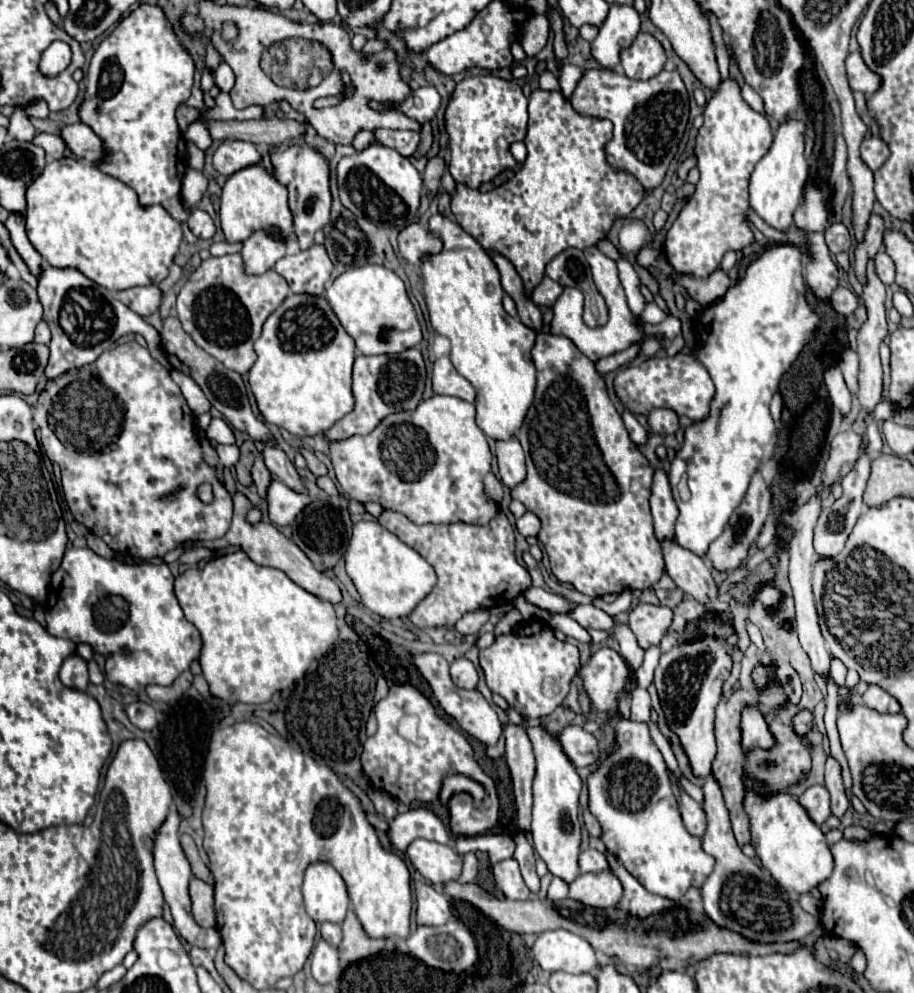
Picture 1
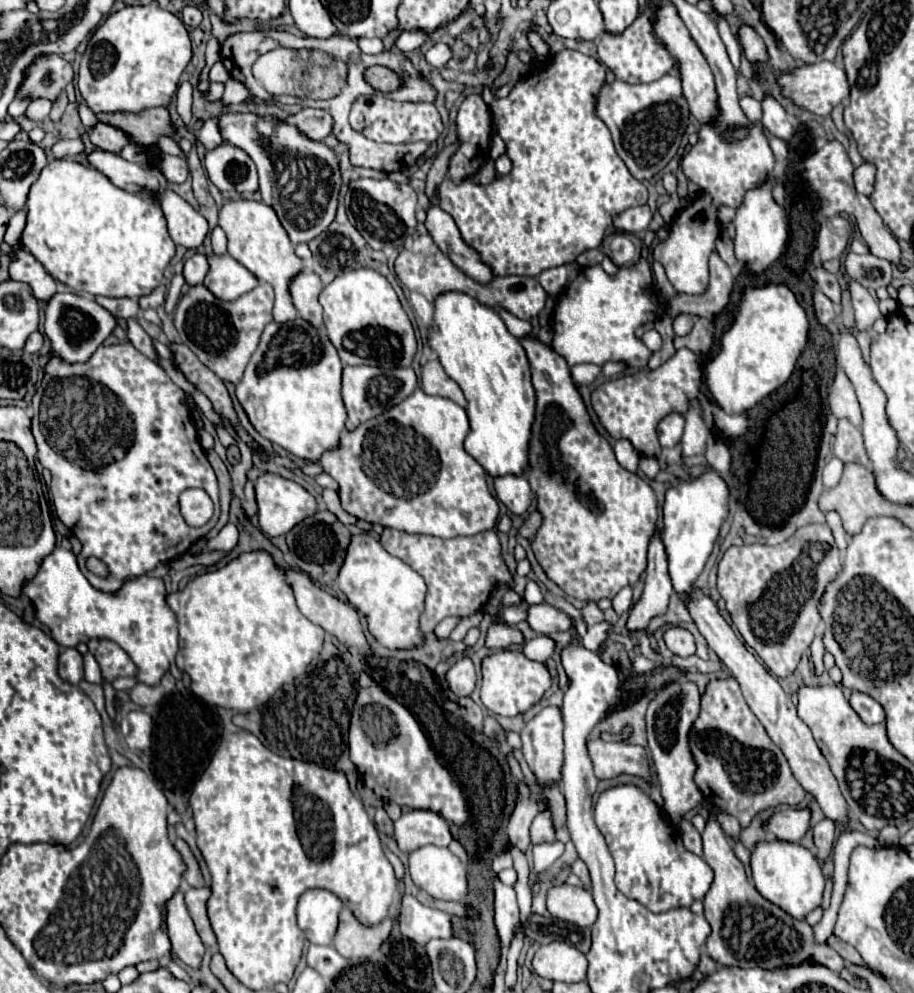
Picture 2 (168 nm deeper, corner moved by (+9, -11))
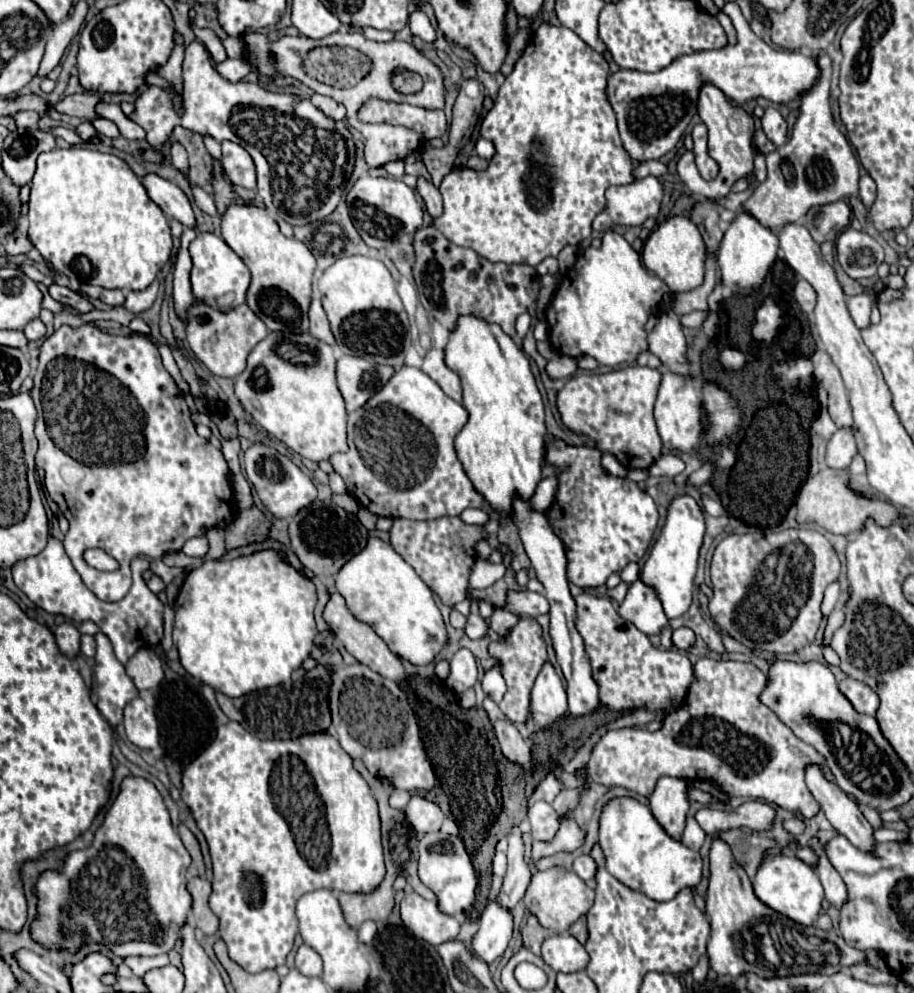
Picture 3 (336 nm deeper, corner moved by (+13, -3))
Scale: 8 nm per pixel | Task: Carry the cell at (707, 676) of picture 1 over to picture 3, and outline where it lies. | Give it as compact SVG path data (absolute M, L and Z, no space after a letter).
M661 778L649 798L649 808L655 820L663 826L663 830L671 838L681 840L681 834L685 830L685 816L689 810L685 780Z

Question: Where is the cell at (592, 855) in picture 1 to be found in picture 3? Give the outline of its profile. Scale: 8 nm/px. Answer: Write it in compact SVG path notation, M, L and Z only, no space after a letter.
M579 856L579 858L575 858L575 862L573 862L573 870L575 870L583 880L589 880L589 878L595 876L597 864L595 864L595 860L593 860L591 856Z

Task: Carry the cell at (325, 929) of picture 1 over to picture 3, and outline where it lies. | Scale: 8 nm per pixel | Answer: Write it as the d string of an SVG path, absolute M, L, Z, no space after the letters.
M303 944L295 956L295 968L305 976L321 976L321 956Z

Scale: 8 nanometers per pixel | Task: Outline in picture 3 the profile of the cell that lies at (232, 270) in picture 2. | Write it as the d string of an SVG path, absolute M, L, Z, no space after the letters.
M199 232L197 238L189 244L191 254L191 292L197 298L197 302L203 302L211 308L217 308L219 312L229 312L235 306L245 302L245 294L251 282L251 274L247 264L227 246L227 242L221 236L215 236L211 232Z

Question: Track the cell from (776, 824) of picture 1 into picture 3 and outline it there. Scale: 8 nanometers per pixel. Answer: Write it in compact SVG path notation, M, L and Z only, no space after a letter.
M769 850L765 854L765 862L761 864L761 868L755 876L753 888L755 888L755 896L765 906L791 918L797 924L811 926L821 912L823 886L821 886L819 876L815 874L815 870L811 866L805 866L805 862L801 862L799 858L787 858L787 856L779 854L777 850Z

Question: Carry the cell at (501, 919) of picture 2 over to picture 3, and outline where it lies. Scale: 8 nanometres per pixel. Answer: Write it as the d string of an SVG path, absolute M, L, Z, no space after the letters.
M493 900L485 912L481 914L479 930L471 940L473 952L491 964L495 958L503 956L513 932L513 916L509 910L501 910L497 902Z

